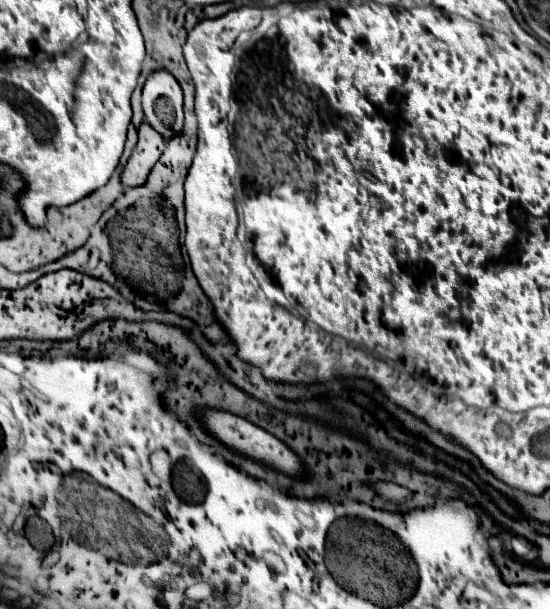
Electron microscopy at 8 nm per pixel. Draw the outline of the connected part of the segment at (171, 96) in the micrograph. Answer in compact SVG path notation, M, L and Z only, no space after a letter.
M156 70L144 84L142 110L146 122L164 138L170 140L182 132L182 90L170 72Z

